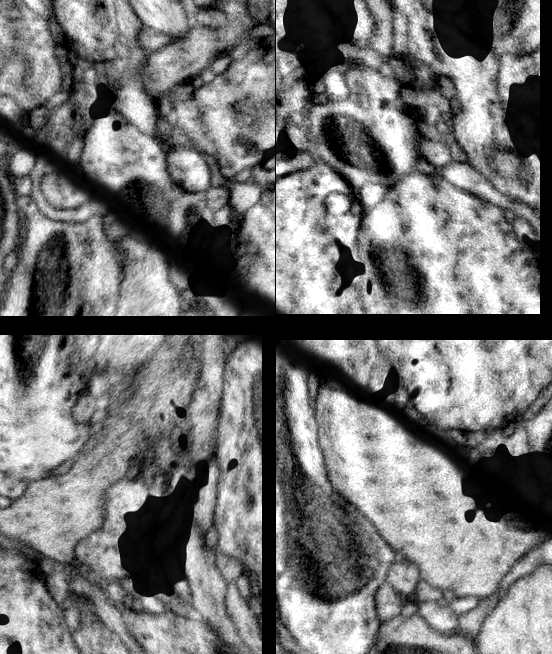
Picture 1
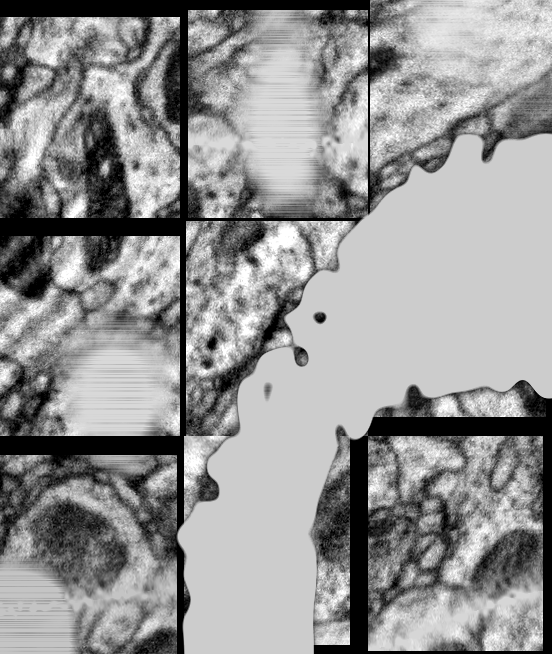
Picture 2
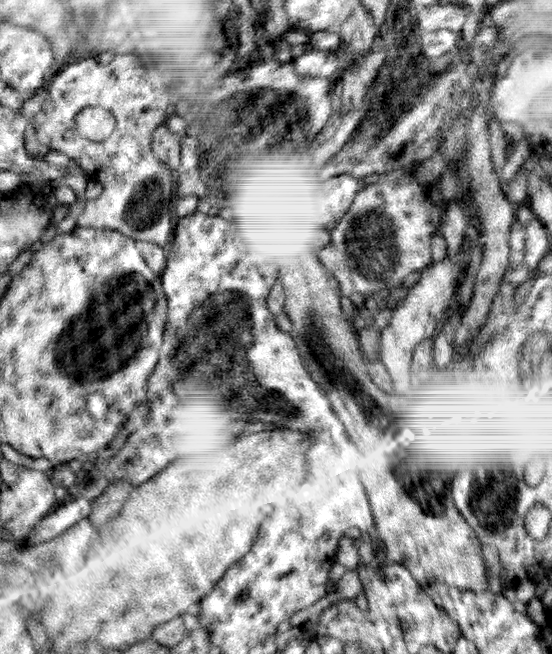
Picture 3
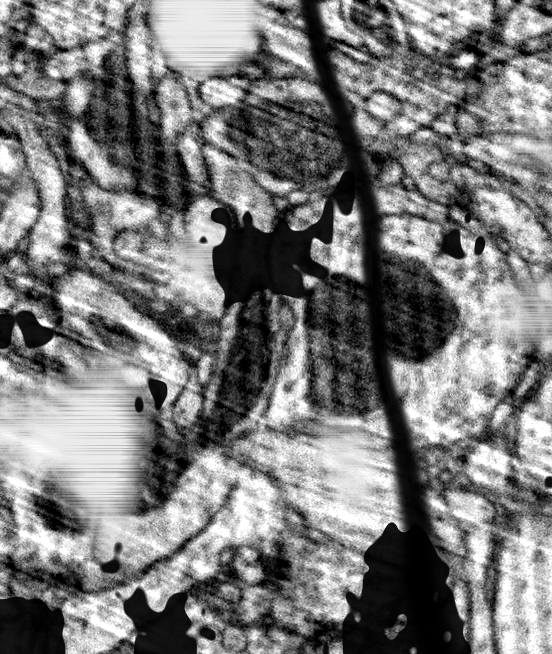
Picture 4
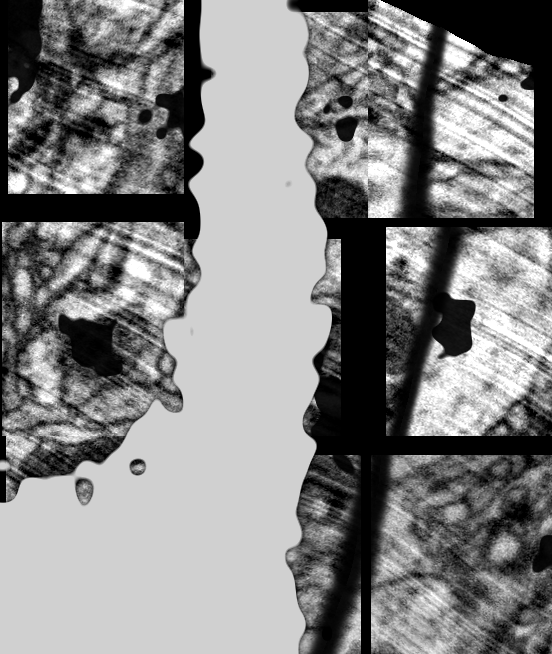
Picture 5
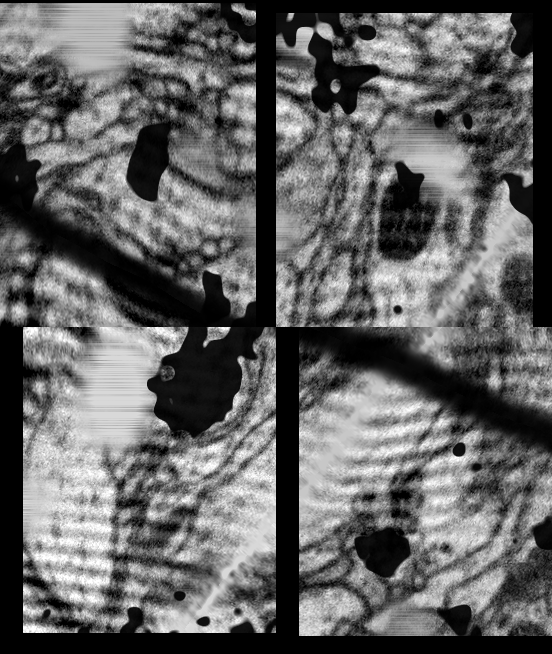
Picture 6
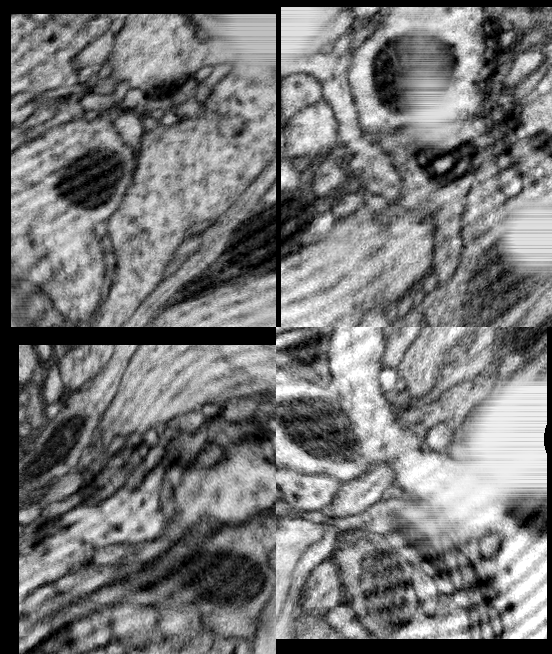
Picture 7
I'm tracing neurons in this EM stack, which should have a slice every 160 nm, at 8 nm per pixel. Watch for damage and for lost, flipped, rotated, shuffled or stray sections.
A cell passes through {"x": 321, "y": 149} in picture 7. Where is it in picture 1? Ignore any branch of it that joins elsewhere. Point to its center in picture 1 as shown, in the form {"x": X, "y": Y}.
{"x": 188, "y": 168}

